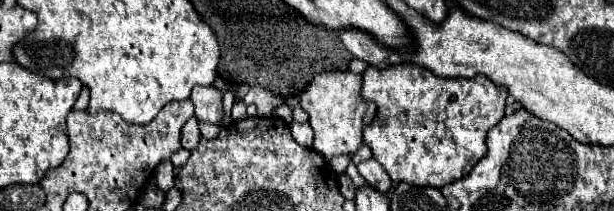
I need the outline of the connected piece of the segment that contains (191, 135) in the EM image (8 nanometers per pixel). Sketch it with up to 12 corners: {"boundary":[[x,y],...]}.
{"boundary":[[187,120],[181,130],[183,148],[193,150],[201,140],[199,120]]}

